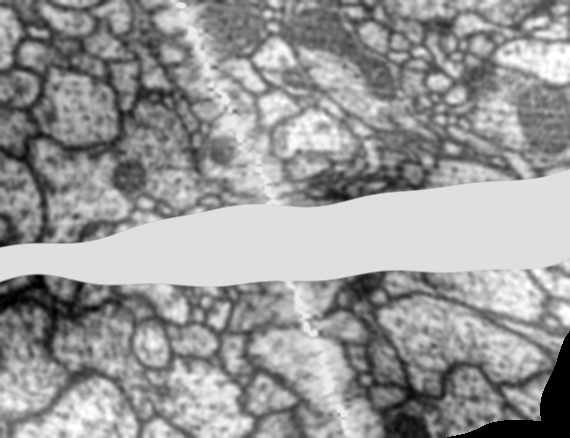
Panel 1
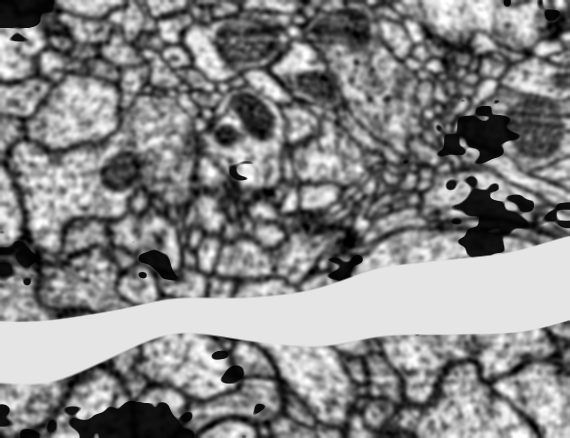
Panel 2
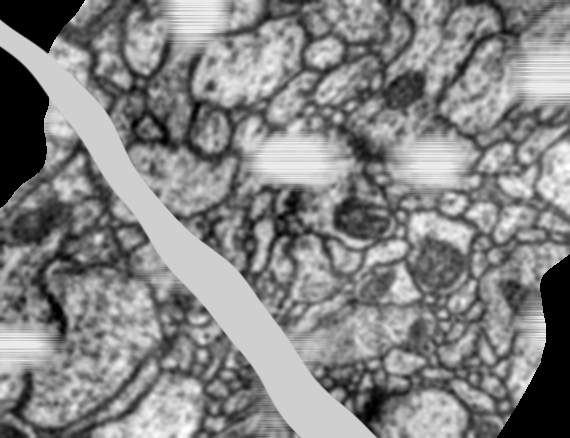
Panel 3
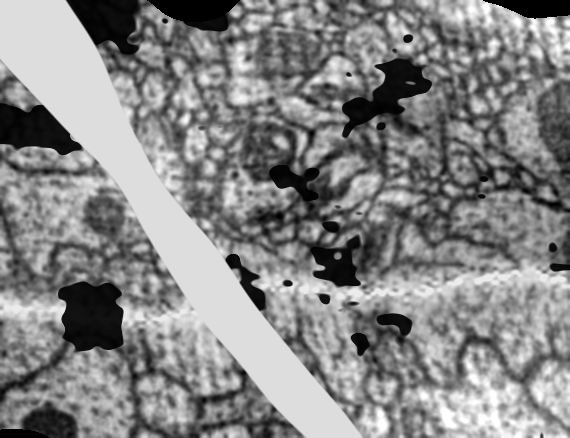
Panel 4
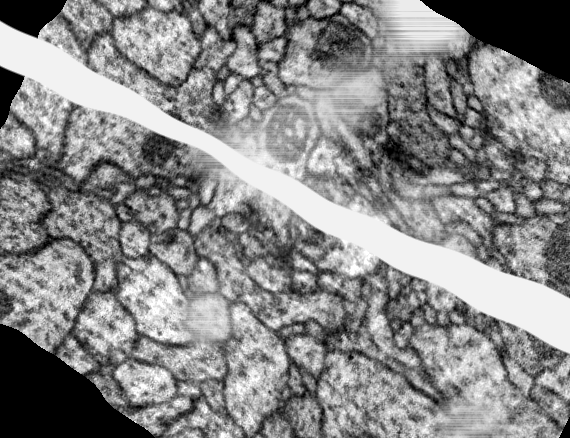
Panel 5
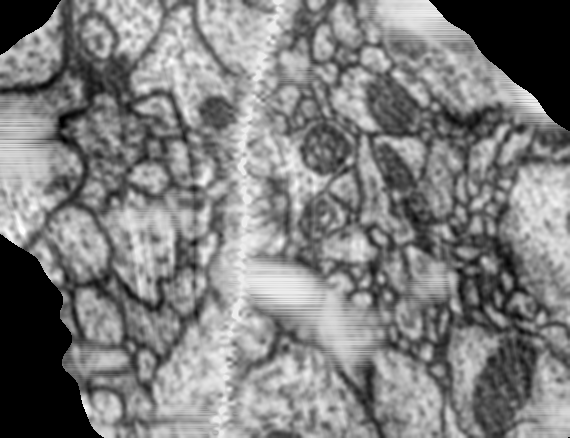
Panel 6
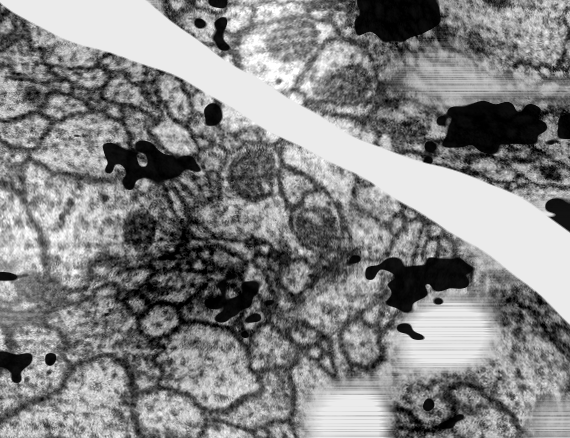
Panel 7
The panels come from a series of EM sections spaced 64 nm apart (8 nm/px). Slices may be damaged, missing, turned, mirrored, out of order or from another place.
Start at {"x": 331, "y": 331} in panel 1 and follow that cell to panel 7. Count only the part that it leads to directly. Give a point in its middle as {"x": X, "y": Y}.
{"x": 362, "y": 345}

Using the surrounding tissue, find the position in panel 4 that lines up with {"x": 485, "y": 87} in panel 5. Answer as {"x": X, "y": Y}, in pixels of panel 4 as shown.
{"x": 431, "y": 2}

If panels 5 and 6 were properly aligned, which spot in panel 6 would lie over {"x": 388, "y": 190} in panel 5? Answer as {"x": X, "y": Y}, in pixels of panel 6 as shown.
{"x": 382, "y": 227}

